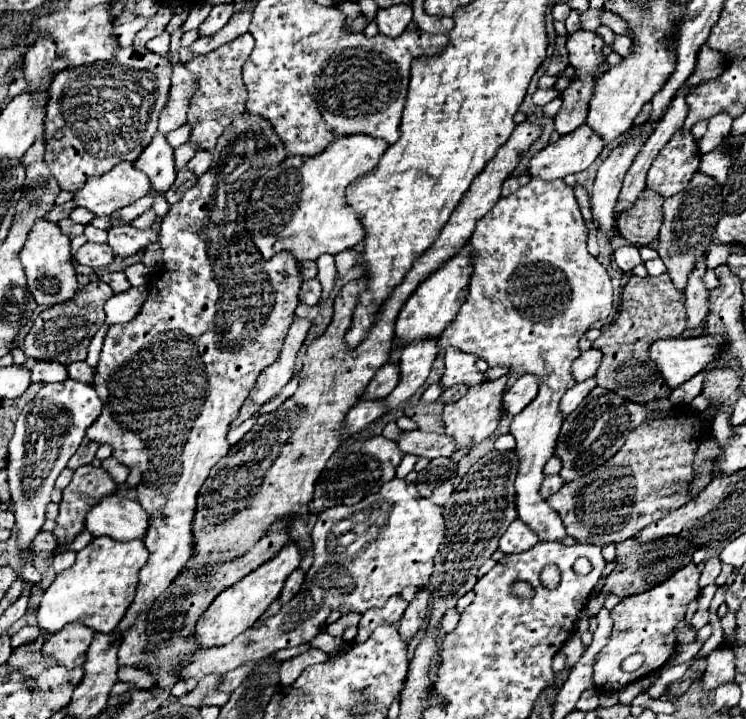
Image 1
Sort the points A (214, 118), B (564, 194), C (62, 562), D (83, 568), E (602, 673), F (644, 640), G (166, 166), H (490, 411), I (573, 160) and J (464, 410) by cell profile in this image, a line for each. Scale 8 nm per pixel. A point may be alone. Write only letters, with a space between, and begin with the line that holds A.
A
B
C
D
E F
G
H J
I

